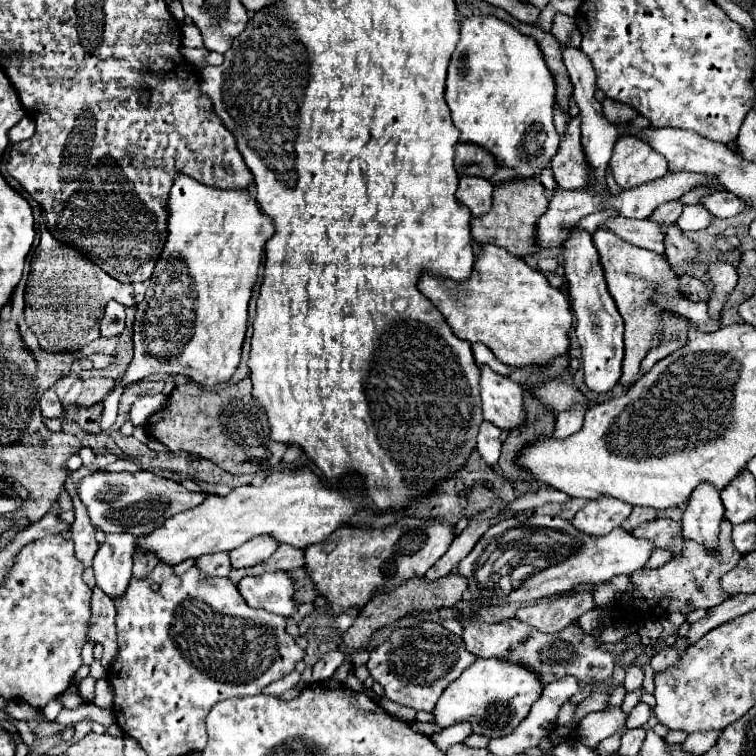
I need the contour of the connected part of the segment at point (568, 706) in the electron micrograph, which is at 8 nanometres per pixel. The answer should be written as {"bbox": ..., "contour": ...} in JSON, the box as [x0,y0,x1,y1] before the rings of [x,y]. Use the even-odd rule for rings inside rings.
{"bbox":[557,701,575,725],"contour":[[[567,701],[563,707],[561,707],[561,713],[559,713],[559,719],[557,719],[557,725],[569,725],[573,721],[573,715],[575,715],[575,705],[571,701]]]}

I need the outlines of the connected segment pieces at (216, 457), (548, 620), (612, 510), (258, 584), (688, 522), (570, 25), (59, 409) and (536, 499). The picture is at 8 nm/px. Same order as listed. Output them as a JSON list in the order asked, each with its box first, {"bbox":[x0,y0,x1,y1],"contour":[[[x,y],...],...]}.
[{"bbox":[145,377,287,475],"contour":[[[249,377],[225,389],[205,389],[195,383],[177,385],[165,407],[149,417],[145,429],[169,451],[185,451],[209,459],[231,475],[247,475],[263,467],[275,467],[287,451],[287,445],[269,441],[265,413],[261,413],[261,407],[253,401]]]},{"bbox":[517,593,595,633],"contour":[[[571,593],[541,601],[533,607],[521,607],[517,611],[517,619],[533,625],[543,633],[559,633],[577,621],[583,613],[593,609],[595,601],[591,593]]]},{"bbox":[571,497,633,537],"contour":[[[601,497],[597,501],[589,501],[573,519],[571,525],[591,537],[601,537],[619,527],[629,513],[633,511],[631,505],[625,501],[613,501],[613,497]]]},{"bbox":[237,571,297,615],"contour":[[[285,571],[263,573],[257,577],[243,577],[237,585],[243,599],[255,609],[267,609],[277,615],[291,615],[297,607],[293,601],[293,581]]]},{"bbox":[683,485,723,551],"contour":[[[699,485],[683,513],[683,539],[697,541],[709,551],[719,547],[719,523],[723,519],[723,505],[713,485]]]},{"bbox":[551,13,575,41],"contour":[[[561,13],[555,15],[551,33],[557,37],[557,41],[567,41],[567,39],[569,39],[569,33],[571,33],[573,29],[575,29],[575,21],[573,21],[573,17],[569,17],[569,15],[561,15]]]},{"bbox":[39,389,63,419],"contour":[[[47,389],[47,391],[41,395],[39,403],[41,403],[41,415],[43,415],[45,419],[55,419],[55,417],[59,417],[59,415],[63,413],[63,405],[59,403],[57,393],[55,393],[53,389]]]},{"bbox":[500,485,569,515],"contour":[[[541,485],[537,491],[521,495],[510,507],[504,509],[500,515],[505,514],[507,509],[510,509],[515,515],[519,515],[529,509],[529,507],[539,507],[540,505],[545,505],[545,503],[553,503],[553,501],[563,503],[563,501],[567,501],[567,499],[569,499],[567,493],[563,493],[563,491],[559,491],[559,489],[553,489],[553,487],[549,487],[549,485]]]}]

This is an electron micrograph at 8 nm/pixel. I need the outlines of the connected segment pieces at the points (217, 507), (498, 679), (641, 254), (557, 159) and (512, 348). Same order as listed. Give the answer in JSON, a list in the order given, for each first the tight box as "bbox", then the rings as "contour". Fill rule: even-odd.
[{"bbox":[137,469,363,565],"contour":[[[285,469],[271,473],[259,487],[241,485],[231,489],[227,497],[209,495],[201,505],[169,517],[161,527],[137,539],[137,551],[153,553],[167,565],[177,565],[185,559],[197,559],[205,553],[231,551],[257,535],[269,535],[277,543],[297,549],[307,549],[313,543],[325,541],[359,509],[363,493],[359,489],[339,491],[325,487],[319,477],[307,469]]]},{"bbox":[433,659,543,739],"contour":[[[477,659],[461,677],[457,677],[439,697],[433,715],[433,725],[445,729],[449,725],[467,721],[473,733],[489,739],[509,735],[527,715],[531,705],[541,697],[543,687],[537,681],[537,673],[529,673],[519,665],[505,665],[497,659]]]},{"bbox":[593,227,683,385],"contour":[[[601,227],[593,233],[595,247],[601,257],[601,265],[605,269],[605,279],[609,293],[613,295],[617,309],[625,321],[625,357],[623,357],[623,375],[619,379],[621,385],[633,385],[641,377],[641,361],[653,349],[659,345],[661,337],[661,315],[663,307],[657,303],[659,295],[665,297],[683,297],[679,287],[679,277],[673,273],[667,259],[659,253],[639,249],[609,229]]]},{"bbox":[551,115,589,189],"contour":[[[581,115],[569,119],[559,151],[551,161],[551,171],[561,189],[587,187],[589,165],[581,153]]]},{"bbox":[419,245,573,367],"contour":[[[497,245],[481,247],[471,279],[465,283],[423,275],[419,289],[443,313],[453,335],[469,343],[487,345],[505,365],[541,367],[569,351],[573,315],[567,295],[551,287],[541,271],[529,267],[507,249]]]}]

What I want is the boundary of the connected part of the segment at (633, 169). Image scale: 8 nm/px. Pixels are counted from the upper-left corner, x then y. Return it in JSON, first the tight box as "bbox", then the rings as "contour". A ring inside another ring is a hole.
{"bbox":[609,135,669,189],"contour":[[[621,135],[617,139],[609,169],[621,189],[633,189],[635,185],[661,179],[669,173],[665,159],[645,141],[633,135]]]}

